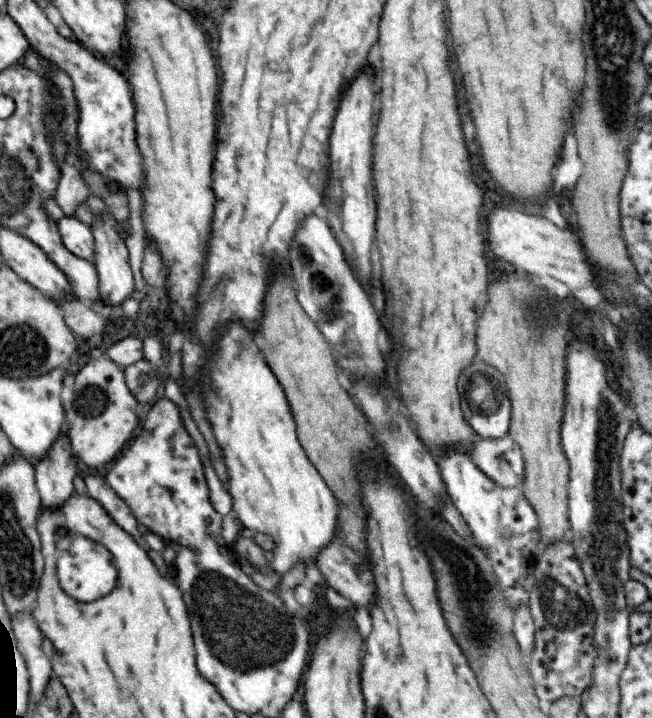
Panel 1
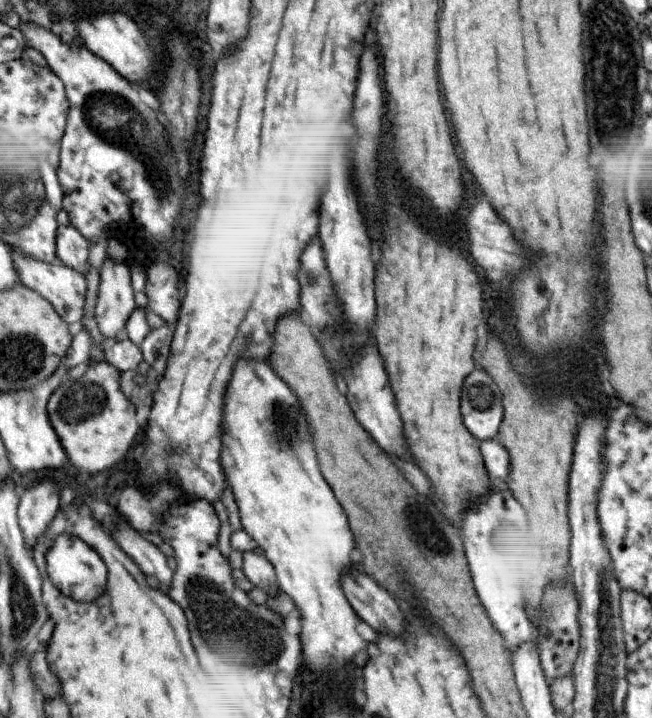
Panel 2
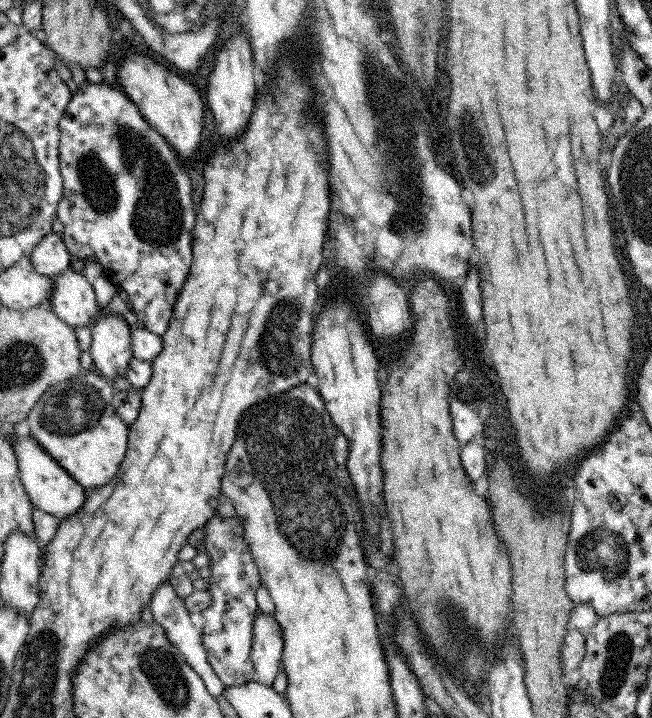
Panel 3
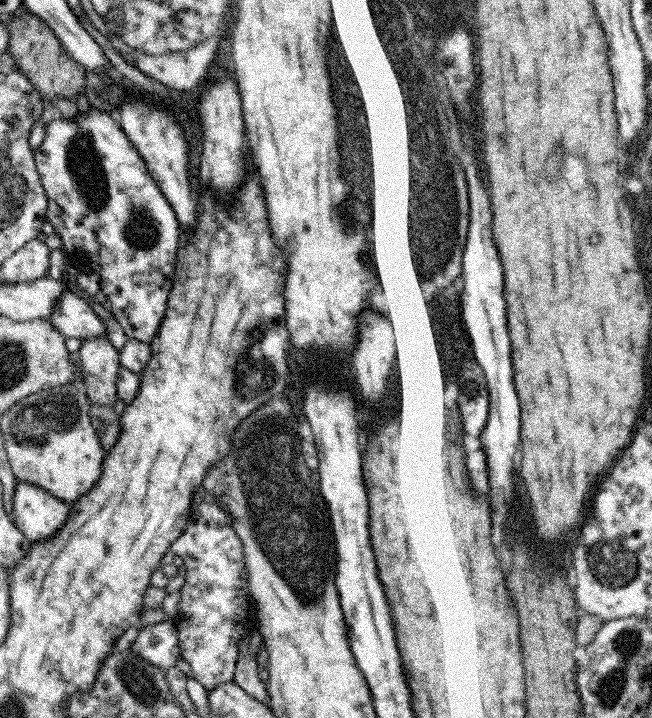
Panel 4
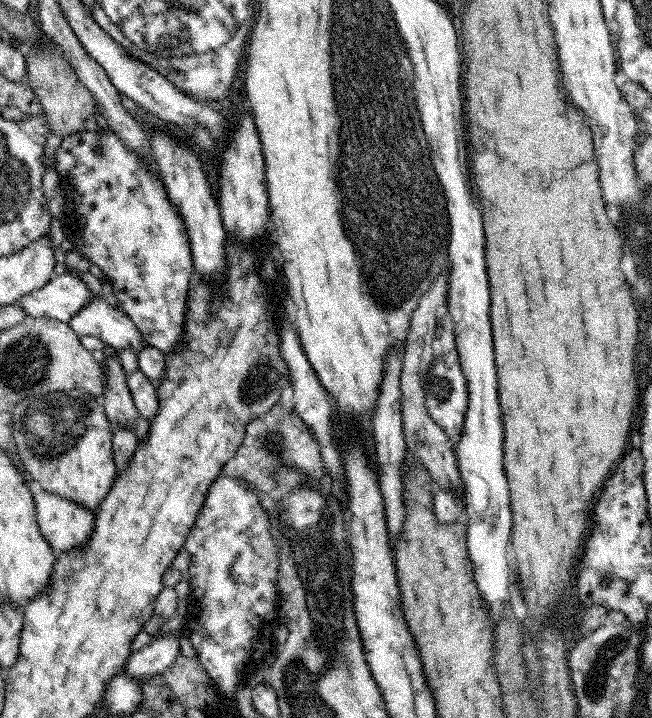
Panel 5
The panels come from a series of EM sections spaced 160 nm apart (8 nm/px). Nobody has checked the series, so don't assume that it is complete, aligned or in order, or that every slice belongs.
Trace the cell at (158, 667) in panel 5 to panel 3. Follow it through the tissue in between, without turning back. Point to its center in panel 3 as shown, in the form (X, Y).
(170, 609)

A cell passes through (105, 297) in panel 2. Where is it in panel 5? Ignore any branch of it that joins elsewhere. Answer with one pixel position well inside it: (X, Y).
(121, 409)

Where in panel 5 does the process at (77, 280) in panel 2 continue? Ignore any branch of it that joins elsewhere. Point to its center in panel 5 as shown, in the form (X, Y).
(113, 326)

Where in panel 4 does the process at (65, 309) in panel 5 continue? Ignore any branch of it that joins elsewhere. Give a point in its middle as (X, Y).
(23, 301)

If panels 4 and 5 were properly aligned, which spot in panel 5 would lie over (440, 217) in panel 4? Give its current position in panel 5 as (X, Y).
(425, 220)

